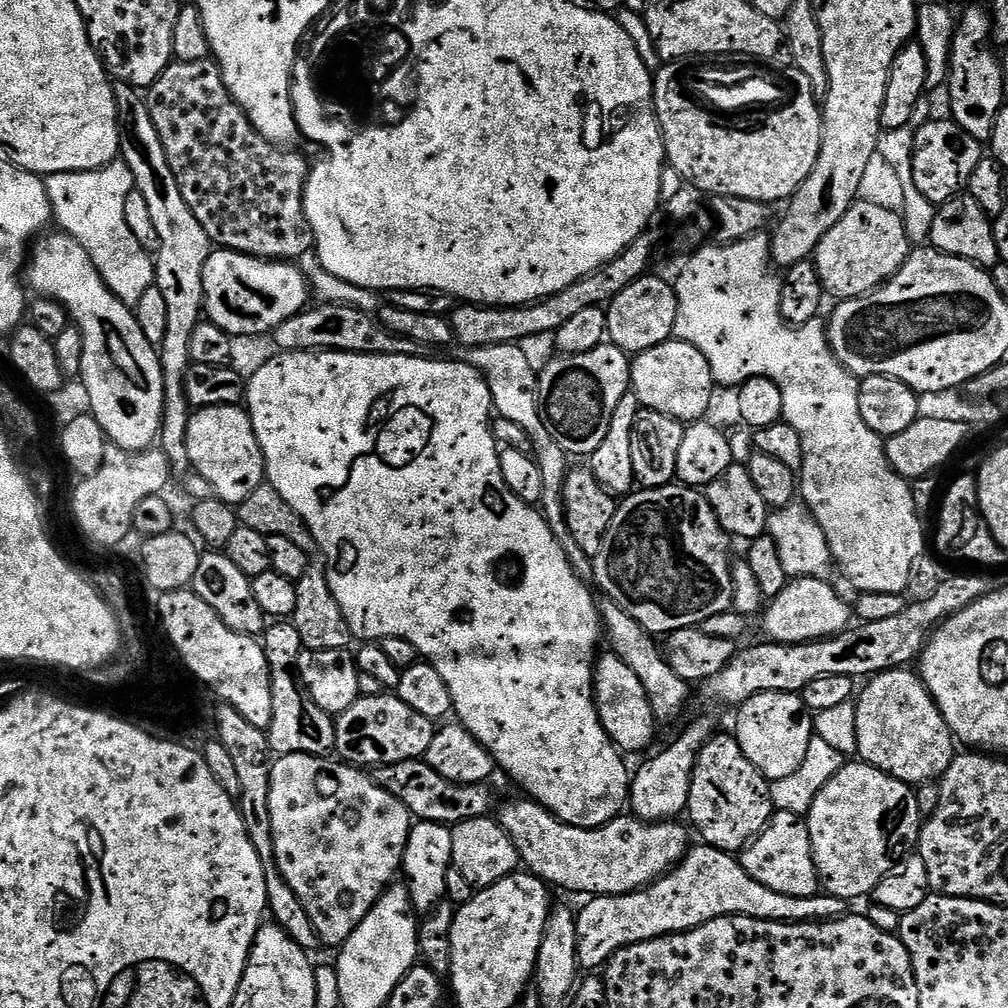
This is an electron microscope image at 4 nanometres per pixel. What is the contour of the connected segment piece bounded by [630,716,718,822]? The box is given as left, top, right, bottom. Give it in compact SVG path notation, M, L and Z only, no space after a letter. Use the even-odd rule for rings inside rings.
M700 716L669 748L661 750L657 756L649 755L640 769L635 769L630 780L630 812L639 820L672 820L685 811L690 798L692 771L696 765L702 746L717 735L716 720L712 716Z

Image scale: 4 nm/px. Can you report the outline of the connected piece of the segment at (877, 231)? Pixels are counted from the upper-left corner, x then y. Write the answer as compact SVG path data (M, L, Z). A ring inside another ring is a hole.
M857 199L830 226L826 238L818 242L814 253L814 263L820 275L820 284L833 301L853 300L867 296L895 276L908 261L908 228L904 225L903 215L894 210L882 210L874 202Z

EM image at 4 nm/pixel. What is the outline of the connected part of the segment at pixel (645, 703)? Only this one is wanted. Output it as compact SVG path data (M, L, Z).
M605 654L597 659L594 665L594 695L596 709L600 721L604 723L606 734L621 753L647 753L647 748L656 740L658 725L654 718L654 710L650 710L650 698L642 687L642 682L638 682L634 670L630 670L630 666L622 662L622 658Z

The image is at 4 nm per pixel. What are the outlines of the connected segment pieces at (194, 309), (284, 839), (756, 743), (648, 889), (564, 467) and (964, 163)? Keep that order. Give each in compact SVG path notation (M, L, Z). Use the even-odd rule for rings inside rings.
M130 84L115 85L116 105L120 115L120 156L134 174L135 191L146 198L154 227L158 229L160 250L155 257L156 282L162 298L166 298L166 338L158 345L158 355L164 375L164 422L158 437L159 447L166 454L173 473L180 478L187 477L192 463L188 453L188 423L192 421L193 409L188 403L186 381L192 367L190 352L194 330L202 323L204 312L204 267L214 250L212 239L202 230L202 222L194 218L194 210L186 206L182 190L178 190L178 178L170 170L162 138L150 118L147 99Z
M290 754L279 757L273 763L270 774L270 826L274 834L276 865L282 878L286 878L290 890L294 890L294 894L300 901L300 905L306 910L306 914L310 914L310 918L314 922L314 930L320 936L321 945L329 944L332 950L339 949L340 945L348 941L350 934L354 934L354 930L360 925L362 918L366 918L366 914L370 914L370 910L376 905L383 892L388 891L401 871L404 851L408 845L408 835L413 823L414 817L406 810L406 806L402 806L402 802L398 802L398 798L394 798L394 794L386 794L386 790L382 790L382 786L378 786L375 779L359 767L343 763L336 758L311 756L310 754Z
M767 692L750 698L739 705L734 735L742 746L742 754L754 762L754 766L768 781L786 778L802 766L806 746L814 735L813 713L804 704L803 695L795 692Z
M707 846L689 847L684 859L674 868L668 869L652 884L647 884L637 892L627 892L621 896L594 896L587 901L584 909L576 912L578 926L578 962L585 973L592 974L603 969L608 959L626 946L653 940L659 936L673 936L675 932L689 932L714 918L723 916L749 916L766 922L779 924L811 924L822 920L838 920L849 915L849 901L836 896L817 894L810 898L794 898L794 894L778 894L770 886L762 886L741 866L735 855Z
M520 344L460 348L458 359L461 364L469 364L471 368L478 370L488 383L493 409L499 415L510 418L510 422L522 426L526 434L530 434L538 470L542 470L542 498L538 505L539 511L543 512L550 530L560 537L562 550L566 550L566 558L572 563L576 573L582 578L588 578L594 572L593 557L587 556L582 546L578 546L578 542L574 542L574 538L568 533L568 519L564 509L564 491L570 471L570 457L562 450L562 446L558 446L558 442L554 442L550 430L544 425L544 413L540 407L538 368L532 365L531 358L522 349Z
M945 118L945 120L928 120L924 125L921 126L920 129L916 132L916 137L912 140L912 180L910 176L910 184L917 188L918 191L921 192L922 195L925 196L926 199L932 203L932 206L939 206L945 204L946 201L952 199L954 196L961 195L967 189L968 179L970 178L970 174L974 174L974 166L978 166L978 162L982 159L982 152L980 152L980 148L982 148L981 141L974 139L970 134L966 134L966 130L962 130L962 126L958 126L955 120L951 118Z

